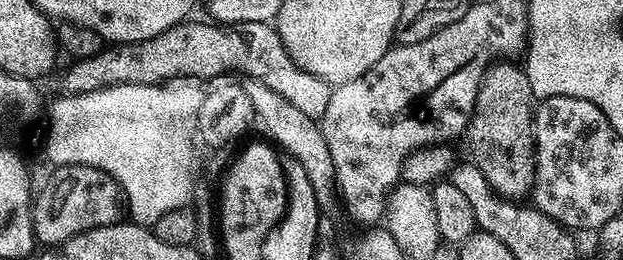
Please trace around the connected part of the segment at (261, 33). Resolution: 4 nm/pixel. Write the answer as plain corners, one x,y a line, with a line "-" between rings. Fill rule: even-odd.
194,20
173,26
153,38
107,46
93,58
74,61
62,75
66,91
71,94
92,92
114,84
166,84
169,80
180,78
208,82
226,77
226,72
235,71
240,72
240,77
259,80
269,86
269,90
277,90
277,94
293,102
297,110
309,114
309,118
322,121
325,106
329,106
332,85
297,67
285,50
274,23
252,24
242,36
239,33
242,31
234,27
218,22
202,24

